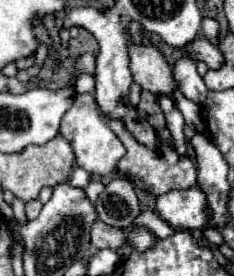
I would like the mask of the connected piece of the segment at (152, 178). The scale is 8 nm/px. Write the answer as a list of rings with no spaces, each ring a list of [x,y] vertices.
[[[101,114],[101,116],[105,120],[105,124],[117,134],[117,138],[121,140],[121,144],[127,150],[127,154],[117,162],[117,172],[127,176],[135,186],[143,186],[147,192],[151,192],[155,196],[163,196],[163,194],[167,194],[171,190],[187,190],[187,188],[197,184],[197,170],[195,170],[195,164],[189,158],[179,156],[175,150],[171,150],[171,148],[167,148],[163,144],[161,144],[163,156],[157,156],[153,150],[149,150],[147,146],[139,144],[131,136],[131,132],[125,130],[125,124],[121,120],[115,120],[115,118],[105,116],[105,114]]]

